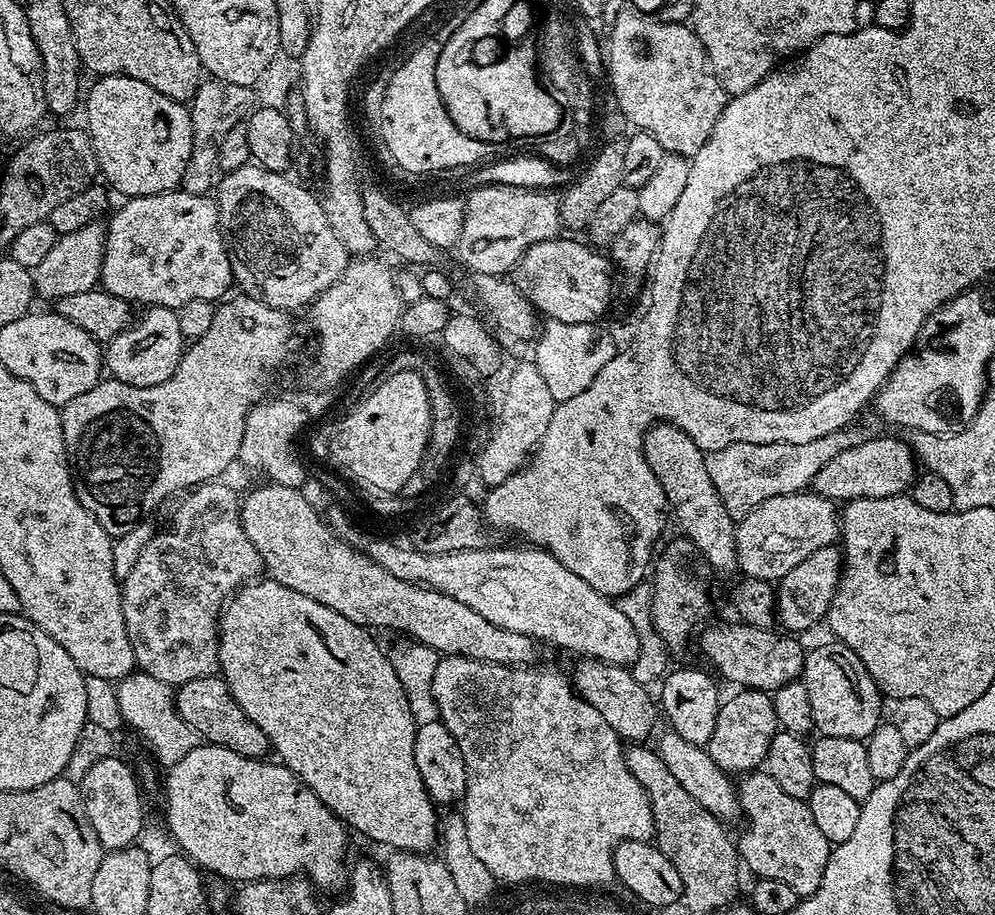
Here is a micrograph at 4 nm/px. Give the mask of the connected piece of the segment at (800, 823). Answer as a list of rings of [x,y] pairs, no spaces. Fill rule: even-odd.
[[[753,770],[743,777],[744,780],[738,784],[738,795],[740,797],[740,812],[748,823],[748,829],[738,836],[738,855],[743,867],[753,872],[753,877],[762,880],[777,880],[786,882],[797,894],[797,897],[807,898],[817,890],[822,880],[822,874],[826,870],[828,855],[832,853],[833,845],[829,844],[826,834],[818,830],[814,822],[814,814],[810,814],[807,800],[790,798],[774,778],[766,770]]]

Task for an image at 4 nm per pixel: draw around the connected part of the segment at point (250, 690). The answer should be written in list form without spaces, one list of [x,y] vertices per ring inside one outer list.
[[[260,578],[251,584],[244,585],[231,600],[228,601],[220,618],[220,670],[219,675],[224,677],[228,683],[228,692],[234,698],[234,702],[238,702],[238,706],[242,706],[242,710],[246,710],[246,718],[250,718],[250,722],[258,722],[258,726],[262,726],[262,734],[266,734],[271,751],[277,752],[279,763],[286,765],[300,781],[302,781],[307,788],[314,790],[314,794],[318,794],[318,798],[324,805],[330,809],[335,816],[339,816],[344,821],[349,829],[361,832],[364,836],[369,836],[376,844],[389,844],[388,848],[392,850],[402,850],[408,852],[431,853],[438,844],[438,808],[432,803],[432,798],[426,786],[422,782],[422,774],[418,774],[418,766],[414,762],[414,738],[416,737],[416,724],[414,718],[411,717],[410,705],[406,698],[406,690],[403,689],[402,682],[399,681],[399,674],[397,674],[394,666],[389,660],[389,653],[383,648],[380,649],[376,645],[376,640],[372,636],[373,633],[369,631],[363,624],[355,624],[350,622],[350,618],[342,618],[342,614],[338,614],[338,610],[330,610],[330,606],[322,606],[322,602],[314,602],[314,598],[306,598],[306,594],[298,594],[298,590],[290,590],[286,586],[282,586],[278,581],[271,578]]]

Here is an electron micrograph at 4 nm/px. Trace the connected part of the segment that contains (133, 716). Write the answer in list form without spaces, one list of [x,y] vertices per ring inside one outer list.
[[[135,671],[117,683],[117,702],[123,721],[131,726],[152,746],[153,752],[165,764],[181,761],[200,743],[196,731],[176,710],[175,687],[159,682],[142,671]]]

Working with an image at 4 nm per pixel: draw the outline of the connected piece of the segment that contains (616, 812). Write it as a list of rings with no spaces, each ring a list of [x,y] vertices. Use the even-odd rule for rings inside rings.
[[[444,656],[437,662],[433,674],[433,697],[439,708],[439,721],[454,734],[458,750],[462,750],[462,762],[466,762],[466,790],[462,797],[462,813],[466,833],[475,857],[490,870],[497,881],[508,884],[524,884],[527,880],[545,880],[548,884],[573,884],[576,888],[588,888],[591,884],[613,883],[616,871],[612,851],[624,840],[647,840],[655,837],[654,816],[650,810],[648,795],[642,790],[638,778],[630,774],[624,761],[624,748],[619,734],[606,723],[606,718],[590,706],[576,691],[571,679],[552,668],[541,666],[513,666],[491,664],[485,660],[471,660],[469,656]]]

